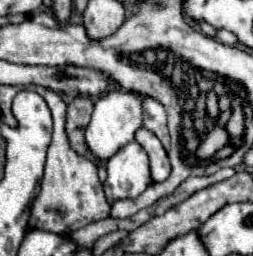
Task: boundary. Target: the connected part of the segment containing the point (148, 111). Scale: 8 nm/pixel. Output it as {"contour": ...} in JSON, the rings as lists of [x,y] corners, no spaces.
{"contour":[[[145,99],[143,103],[145,115],[143,115],[143,127],[153,131],[157,135],[157,139],[163,143],[165,151],[169,151],[169,133],[167,133],[167,113],[165,107],[155,101],[155,99]]]}

